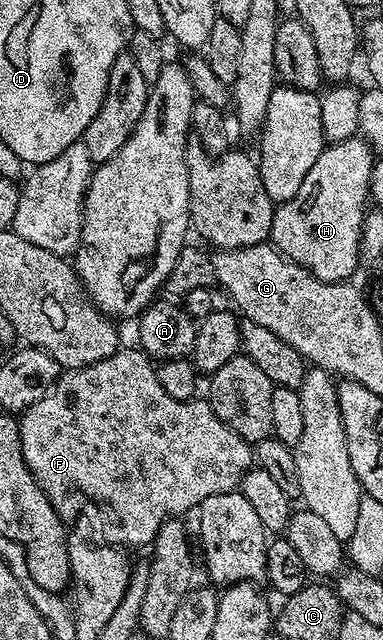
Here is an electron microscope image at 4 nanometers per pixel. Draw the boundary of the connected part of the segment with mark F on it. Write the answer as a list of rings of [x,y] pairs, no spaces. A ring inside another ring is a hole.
[[[137,347],[125,348],[113,352],[108,358],[87,368],[63,371],[58,381],[52,386],[52,390],[48,390],[48,394],[44,394],[44,398],[40,398],[40,402],[36,402],[31,408],[27,408],[25,412],[21,413],[18,420],[18,433],[24,462],[36,478],[38,485],[44,490],[48,502],[52,502],[52,506],[61,520],[71,522],[70,520],[78,520],[83,516],[87,526],[95,532],[93,535],[101,543],[113,544],[123,550],[131,550],[130,548],[142,548],[145,544],[146,547],[153,545],[160,526],[166,520],[185,517],[185,512],[193,513],[212,494],[235,491],[241,485],[244,474],[249,472],[252,467],[252,448],[244,438],[240,438],[240,434],[228,430],[228,426],[224,426],[224,422],[220,422],[220,418],[216,418],[216,414],[205,399],[177,400],[171,398],[160,387],[158,374],[150,357]]]

